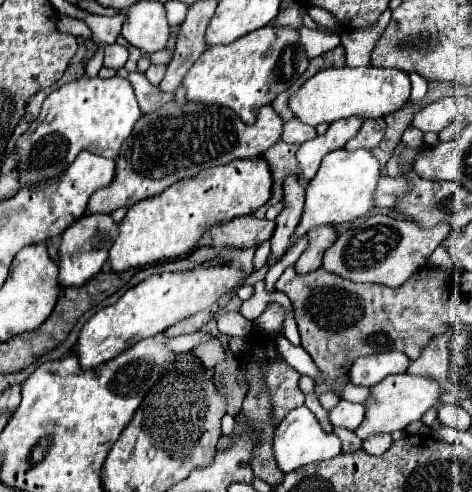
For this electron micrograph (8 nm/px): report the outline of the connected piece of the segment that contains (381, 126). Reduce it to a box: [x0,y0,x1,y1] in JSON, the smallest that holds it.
[345,118,385,150]

